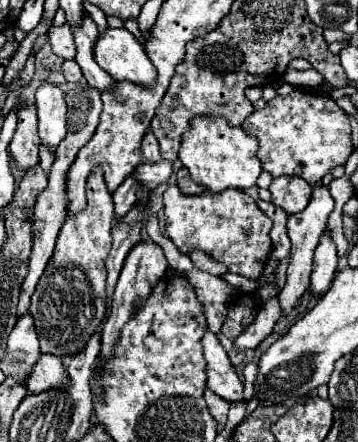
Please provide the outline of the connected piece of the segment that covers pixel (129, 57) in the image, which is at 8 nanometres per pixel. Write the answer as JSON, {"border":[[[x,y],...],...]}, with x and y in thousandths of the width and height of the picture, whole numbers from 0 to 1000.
{"border":[[[299,63],[260,104],[271,145],[321,181],[366,181],[377,190],[427,195],[439,158],[394,95],[349,63]]]}

